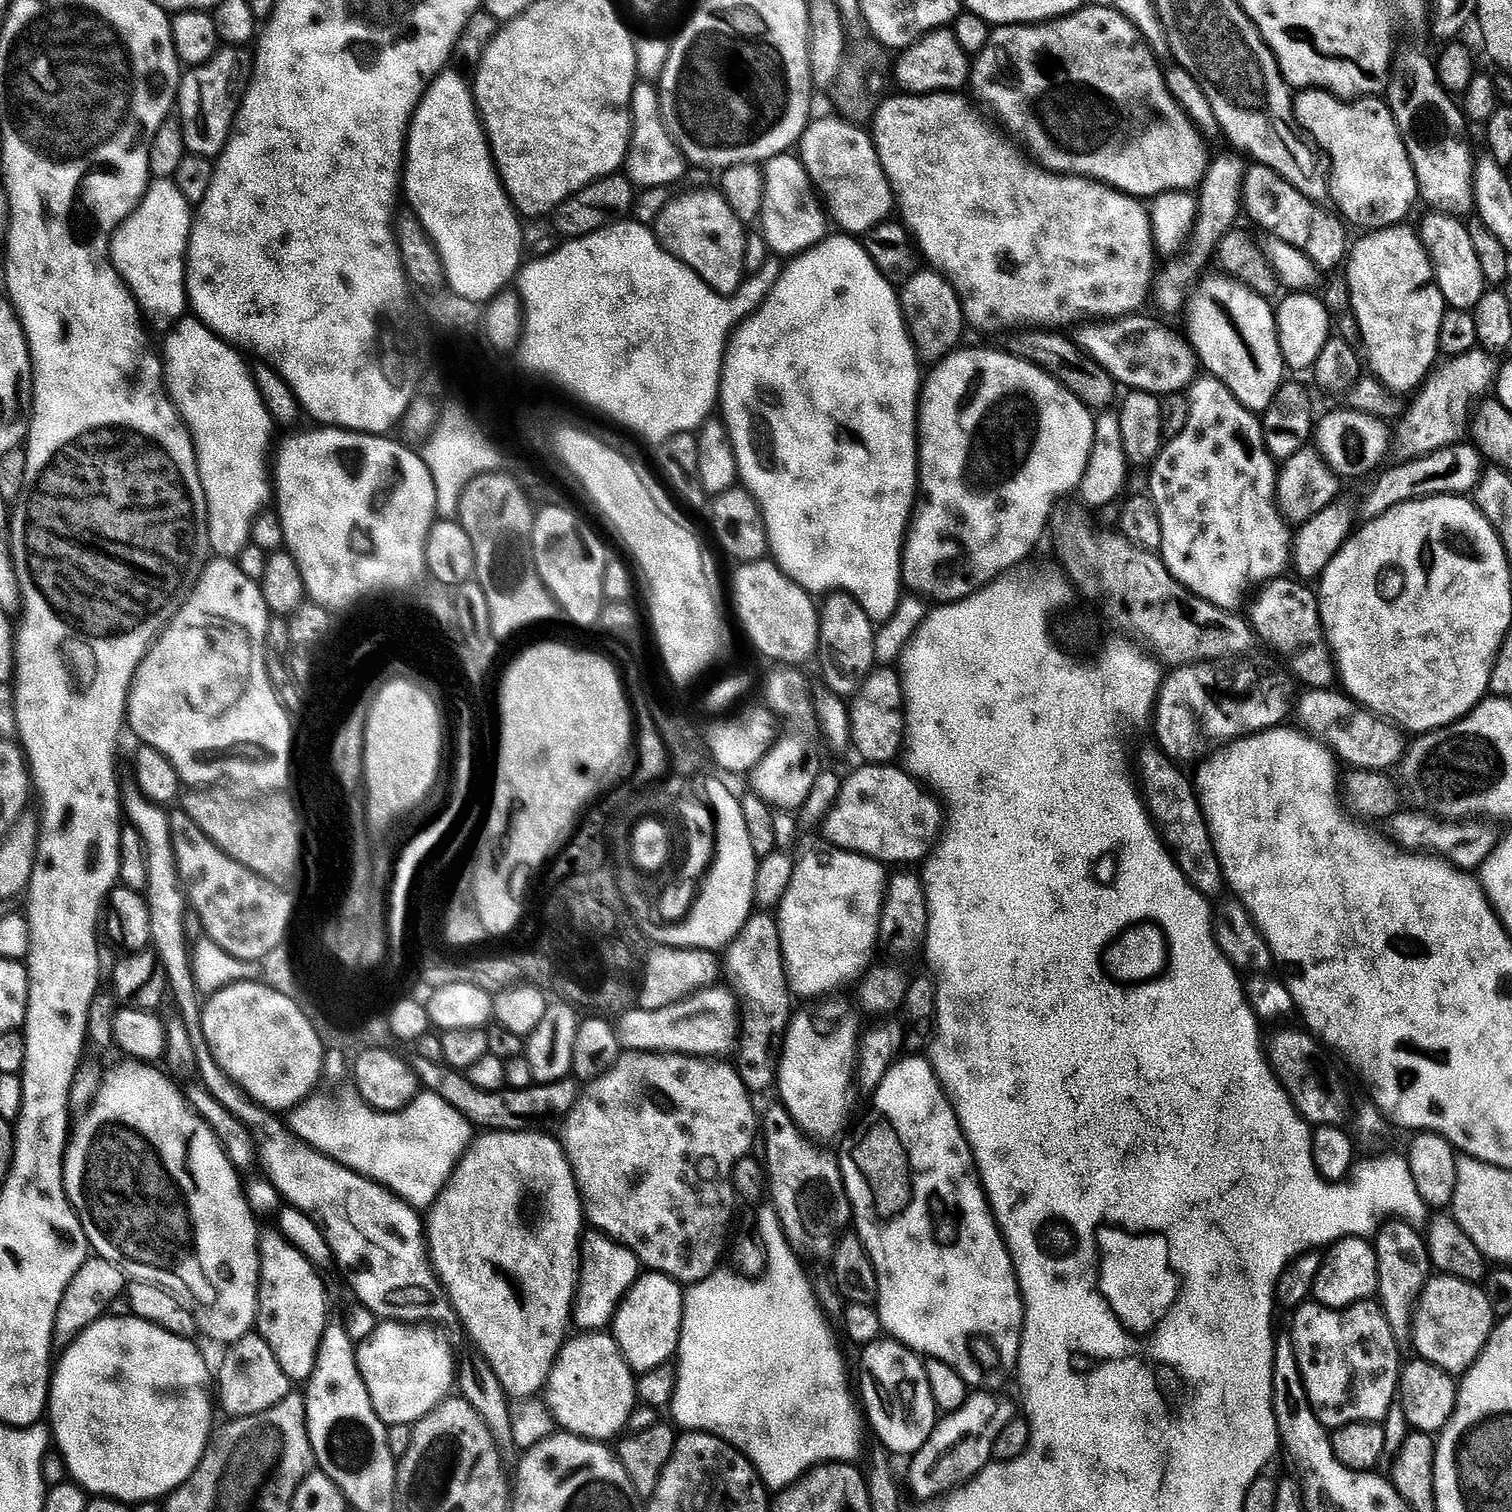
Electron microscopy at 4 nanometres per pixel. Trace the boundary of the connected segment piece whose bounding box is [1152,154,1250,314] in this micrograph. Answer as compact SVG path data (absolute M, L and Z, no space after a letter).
M1231 154L1222 164L1220 161L1213 159L1209 165L1207 173L1204 175L1204 180L1198 192L1198 205L1197 217L1193 232L1188 237L1185 246L1183 247L1182 254L1171 257L1171 260L1161 272L1155 277L1152 300L1157 308L1166 314L1176 314L1189 301L1193 286L1203 277L1203 270L1207 266L1210 258L1213 256L1215 250L1223 245L1223 240L1228 235L1233 233L1234 220L1241 214L1243 209L1243 193L1245 176L1250 167L1249 161L1242 156Z

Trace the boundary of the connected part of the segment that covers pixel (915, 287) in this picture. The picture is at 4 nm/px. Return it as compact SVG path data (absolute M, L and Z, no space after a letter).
M921 270L914 274L914 278L904 283L898 295L912 342L916 346L917 353L925 361L939 362L949 352L957 351L961 343L959 340L964 336L966 321L960 295L956 293L956 287L949 280L935 270Z

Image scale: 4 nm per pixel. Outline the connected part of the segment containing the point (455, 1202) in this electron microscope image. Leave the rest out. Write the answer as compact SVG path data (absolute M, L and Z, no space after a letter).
M529 1130L527 1132L488 1132L480 1134L468 1146L468 1151L460 1159L448 1185L440 1193L435 1204L432 1205L426 1216L426 1243L428 1255L433 1269L440 1278L441 1285L451 1303L456 1319L468 1331L470 1339L476 1343L481 1352L483 1363L488 1364L502 1382L504 1391L512 1398L532 1398L545 1391L548 1375L556 1364L556 1357L566 1343L569 1335L568 1323L574 1320L574 1305L578 1297L578 1285L582 1280L582 1240L580 1235L586 1228L586 1204L582 1199L580 1185L576 1183L576 1170L568 1160L568 1153L559 1139L552 1136L543 1136L543 1131Z

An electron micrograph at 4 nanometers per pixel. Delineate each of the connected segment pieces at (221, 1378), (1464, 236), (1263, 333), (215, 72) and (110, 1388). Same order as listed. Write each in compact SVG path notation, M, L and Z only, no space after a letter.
M251 1332L243 1336L239 1343L233 1347L232 1352L234 1352L234 1356L238 1360L235 1360L232 1356L228 1356L225 1358L220 1372L218 1368L218 1400L219 1403L220 1400L224 1403L224 1408L230 1415L244 1416L243 1418L263 1416L264 1413L270 1411L274 1406L278 1406L283 1402L293 1391L293 1381L290 1379L281 1357L274 1354L274 1350L271 1350L270 1344L258 1332Z
M1428 214L1421 224L1418 224L1420 241L1426 246L1440 244L1431 249L1432 266L1436 269L1435 283L1444 294L1444 299L1451 307L1469 310L1475 309L1476 303L1484 297L1486 281L1483 276L1483 267L1479 265L1478 256L1472 245L1474 236L1463 228L1457 217L1447 214Z
M1223 279L1199 281L1190 304L1192 325L1186 336L1203 371L1220 379L1243 408L1253 414L1264 414L1286 384L1286 365L1276 329L1276 313L1265 297L1244 284Z
M232 46L221 47L214 58L210 58L210 62L200 64L197 68L188 68L183 73L178 97L178 119L191 155L216 158L224 151L228 139L232 137L241 99L248 92L253 75L253 53Z
M105 1315L95 1320L88 1328L84 1329L79 1336L71 1341L72 1344L64 1352L64 1357L59 1357L54 1368L52 1386L48 1394L47 1419L52 1419L51 1435L54 1444L60 1447L60 1456L68 1467L68 1472L73 1481L84 1489L85 1493L96 1498L109 1500L121 1500L123 1504L135 1506L143 1500L156 1500L175 1488L183 1489L188 1481L195 1477L198 1462L204 1460L204 1452L212 1439L212 1400L214 1404L214 1372L208 1369L204 1356L195 1348L192 1340L183 1340L150 1322L140 1320L134 1315L125 1316Z

